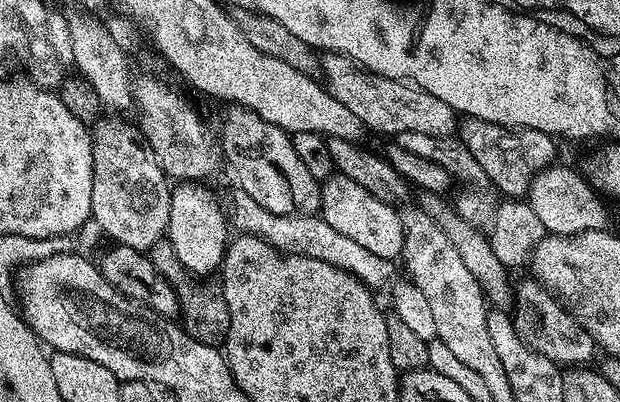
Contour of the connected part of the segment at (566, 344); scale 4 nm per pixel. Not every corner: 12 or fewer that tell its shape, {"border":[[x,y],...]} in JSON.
{"border":[[538,280],[516,285],[513,321],[561,368],[590,363],[595,337]]}

